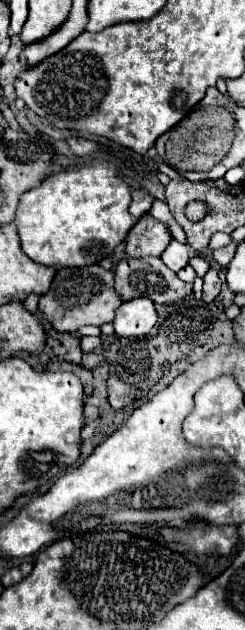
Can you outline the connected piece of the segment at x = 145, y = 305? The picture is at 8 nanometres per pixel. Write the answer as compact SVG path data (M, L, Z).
M137 297L133 301L125 301L115 315L115 333L119 337L141 337L147 335L157 323L157 313L153 301L147 297Z

